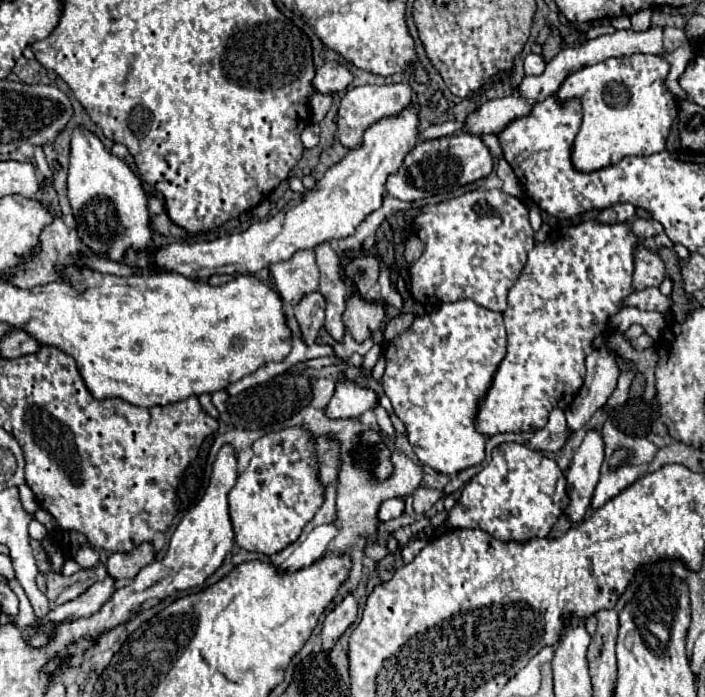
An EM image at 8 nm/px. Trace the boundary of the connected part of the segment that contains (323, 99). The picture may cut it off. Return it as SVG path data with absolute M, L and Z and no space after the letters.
M317 92L315 96L311 96L311 112L313 112L313 120L315 122L321 122L323 120L323 116L327 114L331 102L333 102L333 96L331 94L319 94Z

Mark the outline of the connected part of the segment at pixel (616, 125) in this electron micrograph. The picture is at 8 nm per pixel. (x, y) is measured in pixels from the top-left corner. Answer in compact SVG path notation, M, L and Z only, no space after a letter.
M635 54L609 58L567 76L557 92L559 100L579 98L583 106L583 122L571 154L577 170L593 172L625 156L649 156L665 148L679 106L665 84L669 70L671 66L663 56Z

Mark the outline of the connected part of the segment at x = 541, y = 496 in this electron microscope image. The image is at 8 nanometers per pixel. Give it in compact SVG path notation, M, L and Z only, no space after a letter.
M515 442L493 450L491 462L463 488L459 502L449 512L451 528L481 528L499 540L545 538L569 504L563 472L555 460Z

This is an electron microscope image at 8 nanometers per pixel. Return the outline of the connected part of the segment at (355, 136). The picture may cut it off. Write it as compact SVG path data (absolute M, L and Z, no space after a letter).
M409 82L397 84L381 84L381 86L359 86L345 94L337 112L337 136L345 148L357 148L361 144L361 136L367 126L377 122L379 118L399 114L411 102L411 86Z

